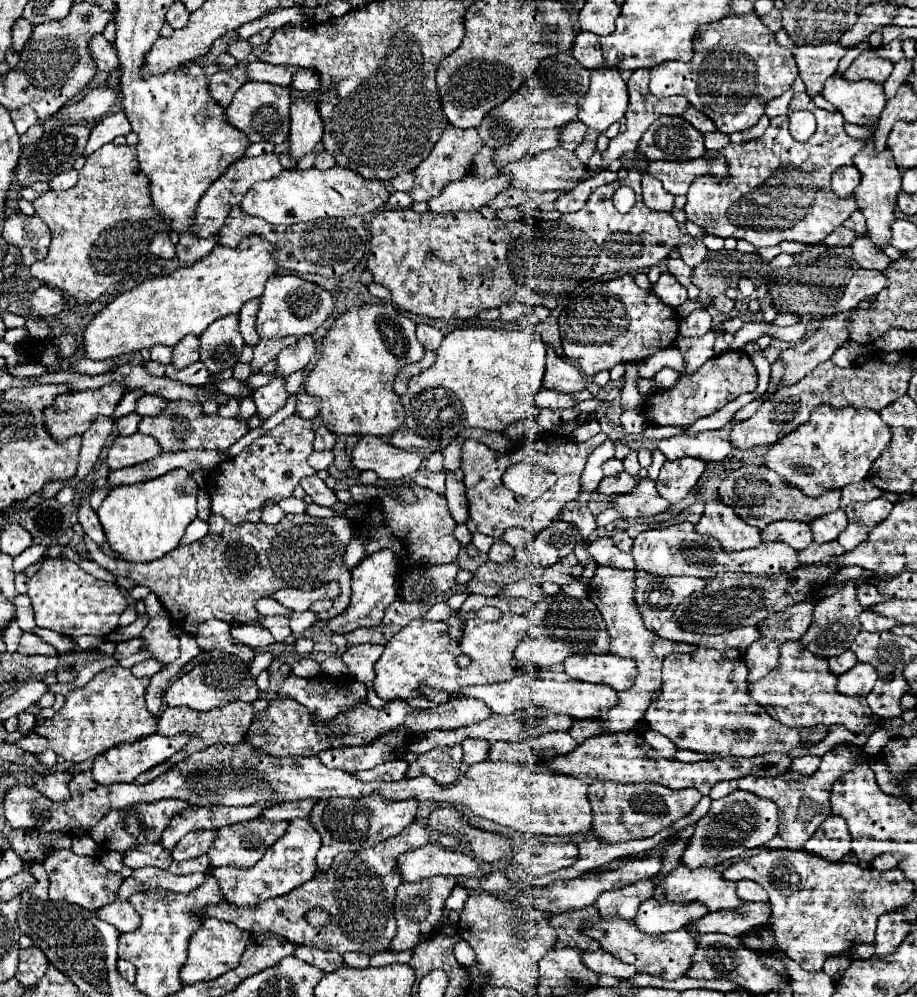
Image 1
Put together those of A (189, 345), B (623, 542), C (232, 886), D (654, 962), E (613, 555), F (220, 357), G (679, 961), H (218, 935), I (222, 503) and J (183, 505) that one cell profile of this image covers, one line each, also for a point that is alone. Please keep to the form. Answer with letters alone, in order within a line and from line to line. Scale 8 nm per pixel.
A
B
C
D G
E
F
H
I
J

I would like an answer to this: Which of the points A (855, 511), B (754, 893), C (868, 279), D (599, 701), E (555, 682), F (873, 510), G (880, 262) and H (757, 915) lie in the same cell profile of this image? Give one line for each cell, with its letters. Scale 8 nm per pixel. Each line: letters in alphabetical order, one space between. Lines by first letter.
A F
B
C
D E
G
H

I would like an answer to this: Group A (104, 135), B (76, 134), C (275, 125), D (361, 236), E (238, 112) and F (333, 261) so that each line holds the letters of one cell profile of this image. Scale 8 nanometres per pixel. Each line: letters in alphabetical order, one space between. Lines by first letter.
A
B
C E
D F

